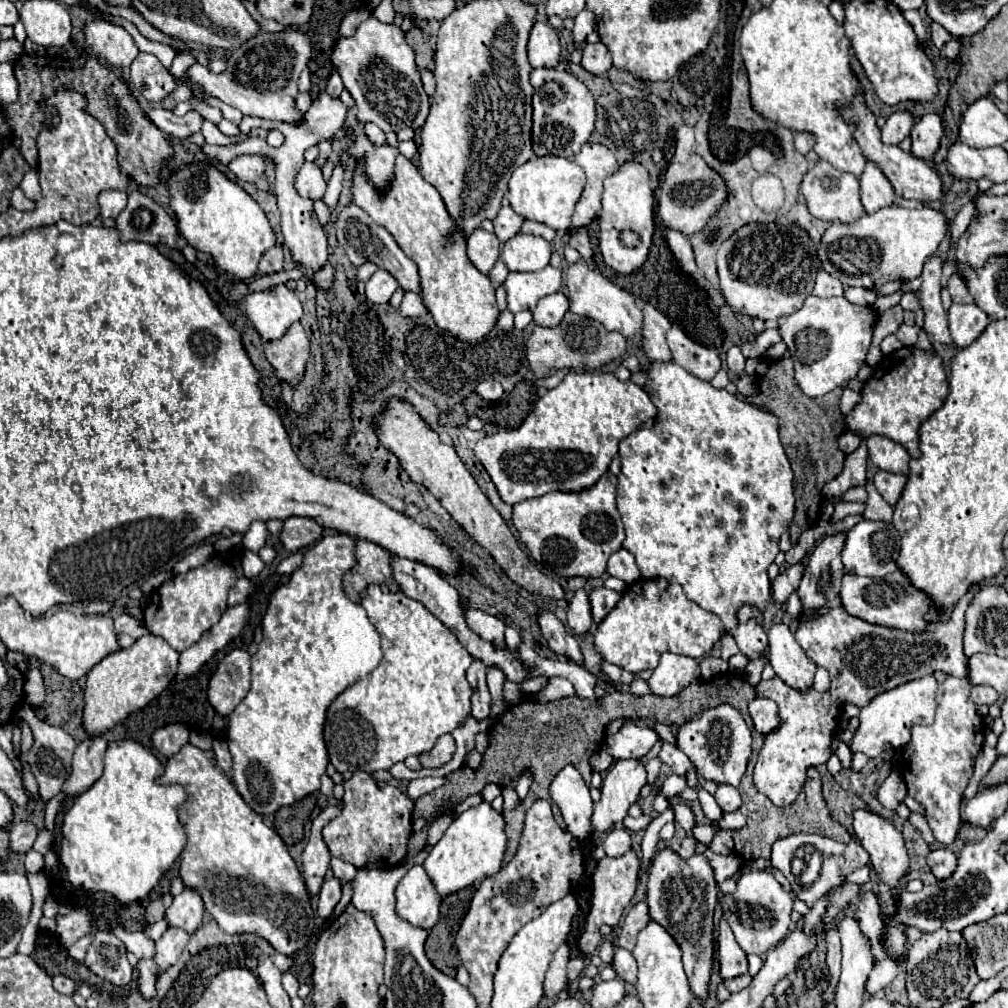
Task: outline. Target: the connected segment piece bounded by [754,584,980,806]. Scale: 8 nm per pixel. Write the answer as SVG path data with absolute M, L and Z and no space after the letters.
M970 586L970 590L958 600L958 606L950 612L946 622L936 622L928 626L922 634L910 634L902 630L890 630L856 616L846 614L842 606L832 608L826 616L820 616L812 622L800 622L796 630L796 642L806 648L808 658L816 666L824 666L830 672L832 684L828 692L798 692L780 678L762 680L756 686L758 696L772 698L780 706L780 726L766 736L766 742L760 750L756 768L754 768L754 784L766 794L776 806L788 806L800 794L804 784L806 768L826 764L832 754L832 738L838 730L838 720L842 714L842 704L866 706L870 698L892 690L904 682L922 678L932 674L934 670L942 670L952 676L966 676L966 656L962 650L962 634L964 634L964 612L976 594L978 586Z

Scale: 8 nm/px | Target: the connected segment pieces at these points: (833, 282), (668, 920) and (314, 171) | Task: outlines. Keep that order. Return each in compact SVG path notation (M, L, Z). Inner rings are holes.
M818 270L818 276L816 276L816 284L814 284L812 294L818 296L818 298L844 296L844 284L840 280L832 278L830 274L826 274L824 270Z
M662 848L662 864L652 864L648 870L648 892L646 904L650 920L658 922L678 942L682 950L684 972L688 976L690 990L700 1002L708 1000L708 984L714 962L714 908L718 902L718 884L714 870L704 854L696 854L682 860L672 848Z
M304 162L296 176L296 190L300 196L310 200L320 200L326 192L326 180L322 178L322 170L314 162Z

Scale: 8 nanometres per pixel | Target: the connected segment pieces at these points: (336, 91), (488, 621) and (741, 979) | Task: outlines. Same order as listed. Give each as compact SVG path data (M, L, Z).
M334 72L332 76L330 76L330 80L328 80L328 86L326 86L326 92L332 96L332 98L338 98L340 96L340 92L344 90L344 84L342 84L342 80L340 80L340 76Z
M464 600L460 602L462 608L464 608L464 618L466 618L466 624L470 626L472 632L476 632L482 640L488 640L488 642L494 642L496 646L506 646L504 644L504 622L496 616L490 616L486 612L480 612L476 608L472 608L470 604L466 604Z
M742 974L742 976L738 976L738 978L732 978L732 980L724 980L724 986L734 994L734 992L740 992L740 990L744 990L748 984L752 982L752 978L750 978L750 974Z

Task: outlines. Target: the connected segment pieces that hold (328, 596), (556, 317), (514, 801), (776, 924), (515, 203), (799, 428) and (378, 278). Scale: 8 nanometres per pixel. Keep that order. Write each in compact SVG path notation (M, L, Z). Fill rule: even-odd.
M334 534L320 538L304 552L302 566L294 570L288 584L276 588L270 596L262 620L262 642L252 656L252 686L248 696L228 718L228 748L234 760L234 786L244 802L258 814L274 814L282 806L316 792L320 776L328 766L328 752L322 736L326 710L342 690L356 680L366 678L380 662L380 634L368 620L360 604L350 602L342 590L342 574L354 566L354 538Z
M564 292L544 296L534 308L534 322L540 326L558 326L570 308L570 300Z
M504 788L502 796L504 796L504 810L514 810L520 804L520 798L514 788Z
M748 870L738 878L736 892L722 898L722 906L724 916L728 916L728 924L744 952L764 956L790 932L790 914L794 908L794 900L796 900L794 890L786 892L782 884L778 884L778 880L772 876L772 872Z
M534 156L526 164L514 170L508 188L508 200L516 214L526 220L542 222L554 230L568 230L570 218L574 214L574 206L584 190L586 176L584 170L572 158L558 156Z
M780 358L768 366L768 372L758 378L760 392L748 400L752 400L758 406L764 406L772 414L780 418L780 440L786 448L786 454L790 458L792 470L794 470L794 488L796 488L796 522L789 526L790 540L792 544L798 540L802 530L806 528L806 520L818 520L820 506L824 502L822 488L830 480L842 474L846 454L838 448L838 434L832 428L832 422L838 422L844 426L844 416L840 412L840 396L842 388L832 390L830 394L824 394L820 398L808 398L798 390L798 384L794 382L794 366L790 358Z
M378 270L366 282L366 298L372 304L384 304L384 302L388 302L392 298L396 288L398 288L398 280L390 272Z

